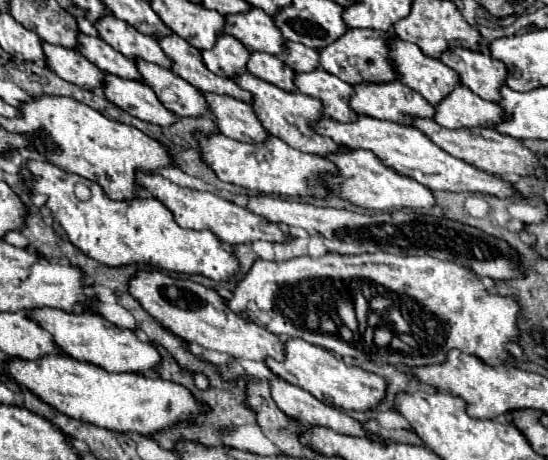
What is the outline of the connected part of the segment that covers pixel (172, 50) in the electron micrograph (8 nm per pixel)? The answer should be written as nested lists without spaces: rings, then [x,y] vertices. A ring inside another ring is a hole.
[[[178,34],[170,36],[170,40],[158,40],[158,42],[166,52],[166,56],[170,56],[170,60],[174,62],[172,72],[184,78],[186,82],[194,84],[196,88],[202,88],[202,92],[226,94],[248,104],[252,102],[252,94],[248,90],[242,90],[234,80],[226,80],[210,72],[202,62],[202,52],[190,46],[186,40],[182,40]]]

